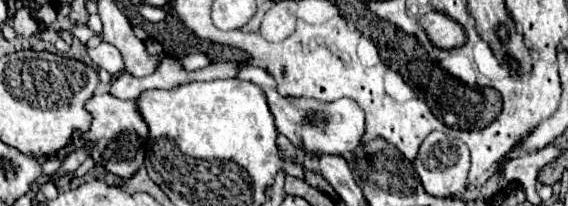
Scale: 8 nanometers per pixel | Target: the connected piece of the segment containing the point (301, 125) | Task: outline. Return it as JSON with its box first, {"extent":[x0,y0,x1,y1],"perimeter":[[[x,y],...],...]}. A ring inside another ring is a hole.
{"extent":[238,64,366,156],"perimeter":[[[250,64],[240,66],[238,78],[254,82],[266,92],[278,132],[284,134],[290,142],[296,142],[296,146],[304,146],[308,154],[344,156],[346,152],[354,152],[362,146],[360,142],[366,130],[364,110],[360,110],[360,106],[356,106],[352,98],[338,98],[336,102],[316,102],[314,98],[284,98],[276,88],[276,80],[266,70]]]}

